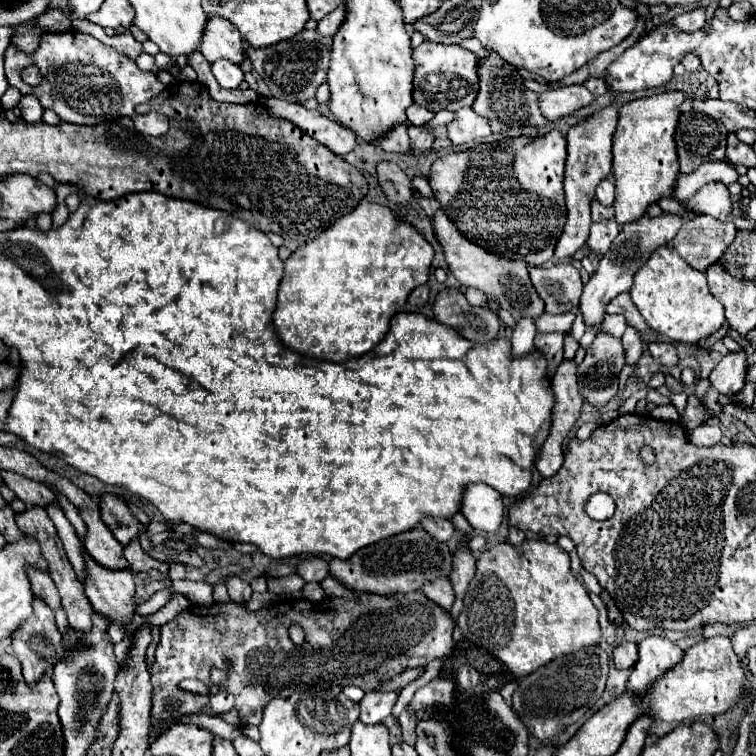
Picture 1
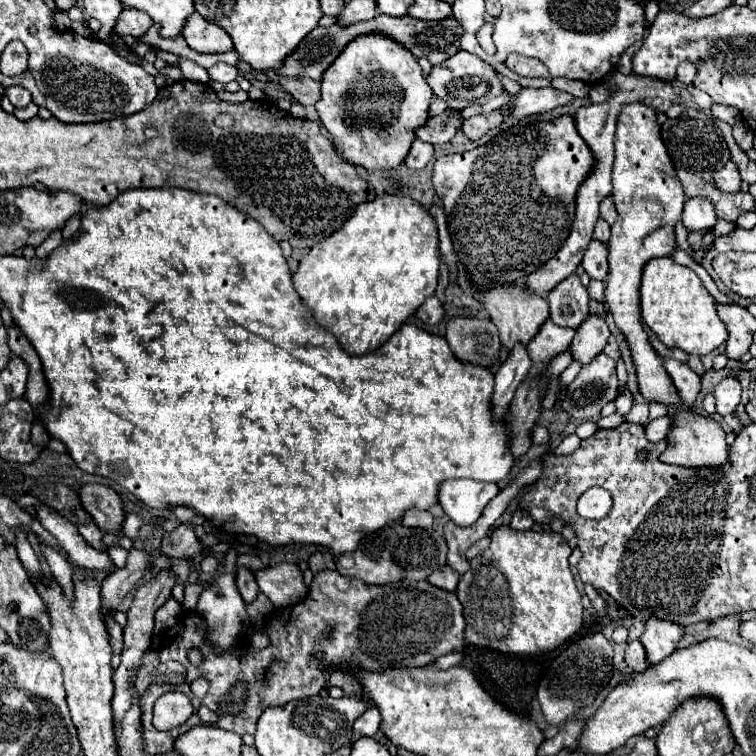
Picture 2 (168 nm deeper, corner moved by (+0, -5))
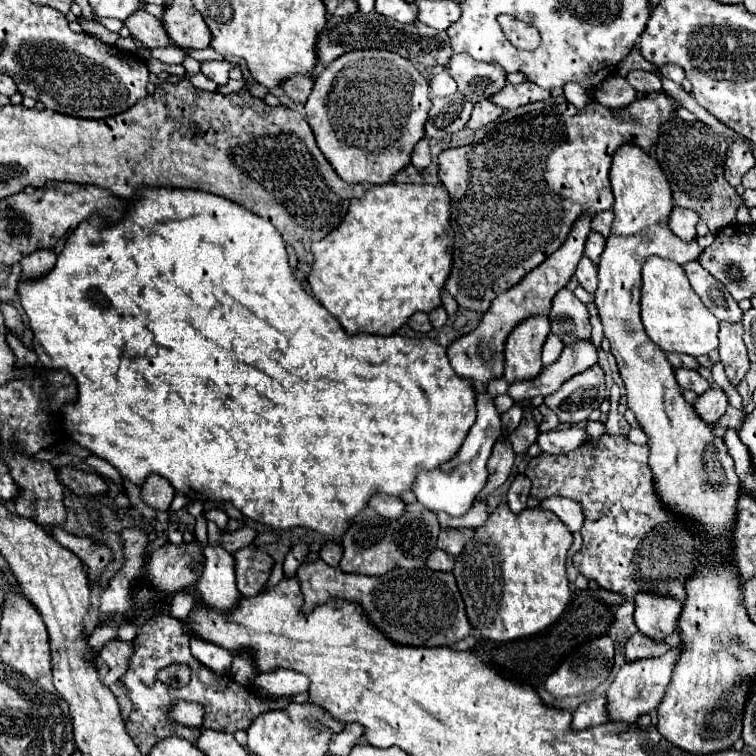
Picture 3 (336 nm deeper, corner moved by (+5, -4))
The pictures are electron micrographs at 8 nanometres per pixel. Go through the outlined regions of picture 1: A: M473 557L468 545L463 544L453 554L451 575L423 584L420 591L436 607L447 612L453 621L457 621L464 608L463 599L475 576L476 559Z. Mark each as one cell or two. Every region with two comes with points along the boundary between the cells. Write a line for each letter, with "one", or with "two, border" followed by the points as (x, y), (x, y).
A: two, border (448, 577), (453, 592), (453, 600), (448, 613)

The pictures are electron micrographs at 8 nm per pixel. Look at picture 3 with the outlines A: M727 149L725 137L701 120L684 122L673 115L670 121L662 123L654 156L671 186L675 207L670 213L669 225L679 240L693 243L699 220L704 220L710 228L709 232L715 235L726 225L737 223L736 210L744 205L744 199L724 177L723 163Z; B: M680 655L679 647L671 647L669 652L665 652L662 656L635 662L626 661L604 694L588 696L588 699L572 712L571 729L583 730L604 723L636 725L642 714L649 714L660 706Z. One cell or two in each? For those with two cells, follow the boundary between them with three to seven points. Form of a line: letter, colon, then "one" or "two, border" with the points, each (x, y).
A: two, border (675, 206), (689, 208), (695, 211), (701, 219)
B: two, border (604, 694), (605, 708), (607, 722)

